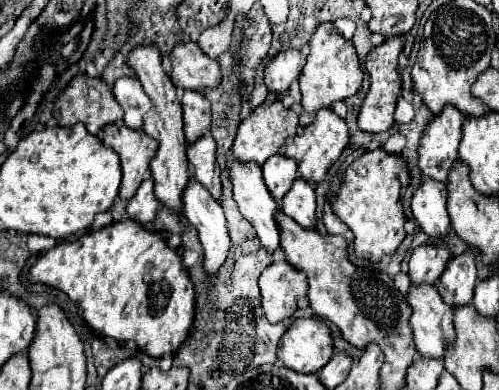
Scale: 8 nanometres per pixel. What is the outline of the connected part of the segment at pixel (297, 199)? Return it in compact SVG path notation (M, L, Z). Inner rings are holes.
M296 178L292 188L282 198L282 212L294 218L304 228L314 228L316 224L316 196L312 184L304 178Z

